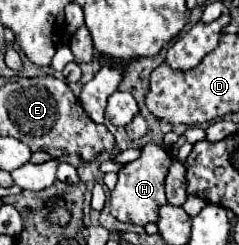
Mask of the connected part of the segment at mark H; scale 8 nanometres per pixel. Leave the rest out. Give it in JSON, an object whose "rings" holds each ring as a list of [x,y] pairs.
{"rings":[[[145,145],[143,153],[137,161],[129,163],[121,173],[117,187],[113,189],[113,217],[123,223],[135,223],[135,225],[147,225],[157,221],[157,207],[165,205],[165,175],[171,167],[171,155],[161,149],[159,145]]]}

